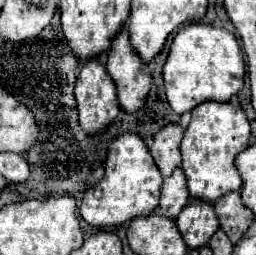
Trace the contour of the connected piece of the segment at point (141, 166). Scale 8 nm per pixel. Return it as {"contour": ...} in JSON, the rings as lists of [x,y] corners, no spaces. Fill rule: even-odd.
{"contour":[[[122,134],[112,142],[108,150],[104,178],[96,186],[86,190],[80,204],[80,216],[94,228],[122,226],[138,216],[150,216],[160,206],[160,188],[162,174],[156,168],[142,138],[136,134]]]}

